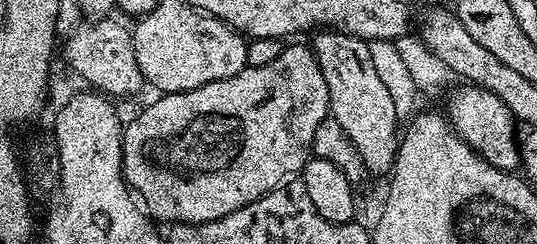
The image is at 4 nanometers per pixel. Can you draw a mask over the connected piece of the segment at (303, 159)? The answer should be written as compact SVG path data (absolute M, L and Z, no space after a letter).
M286 45L279 52L279 56L275 56L275 60L271 60L271 64L263 64L263 68L246 66L235 76L227 76L227 80L215 80L211 84L191 88L182 94L161 94L157 96L157 99L150 106L143 107L130 122L128 119L124 123L121 136L121 147L123 148L121 172L129 184L129 189L143 203L145 213L149 215L150 219L156 220L158 223L194 226L200 222L219 220L247 204L259 200L264 194L271 192L276 186L290 181L294 176L300 175L313 154L315 128L319 128L321 121L328 117L330 117L330 113L327 80L323 80L323 72L317 63L316 54L308 45Z

